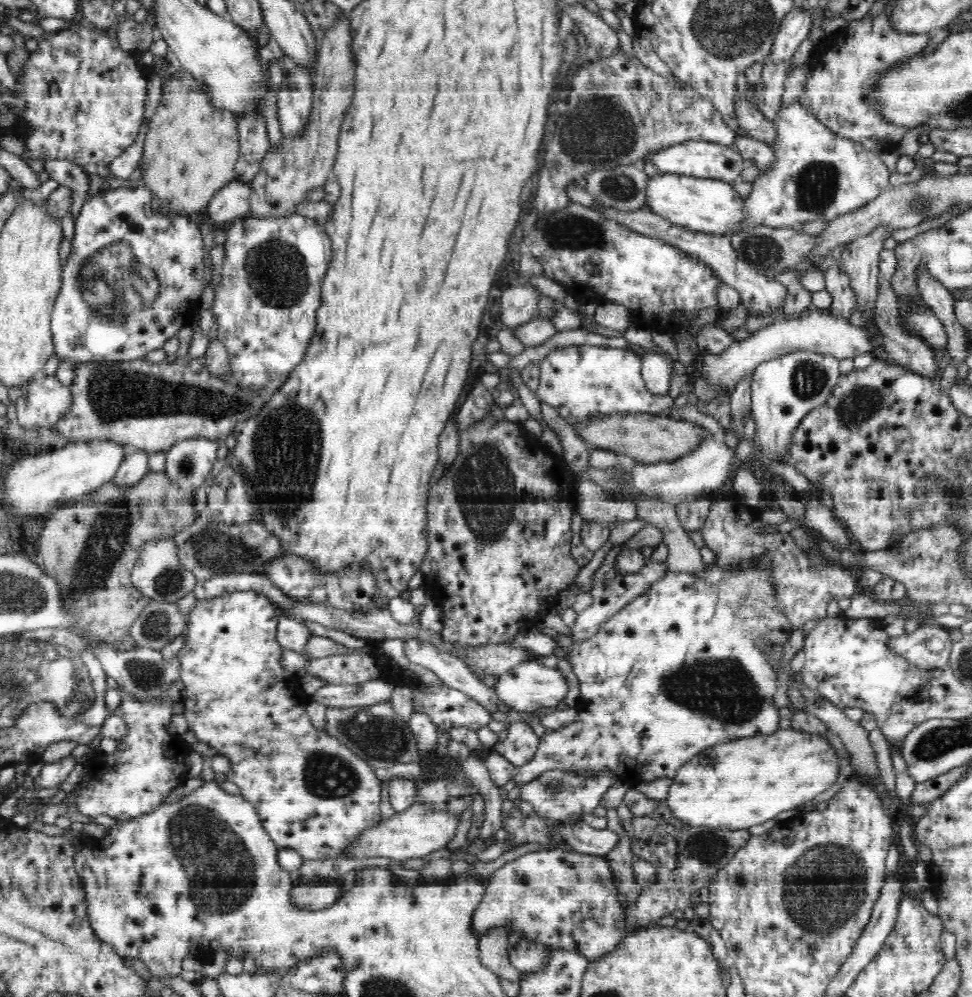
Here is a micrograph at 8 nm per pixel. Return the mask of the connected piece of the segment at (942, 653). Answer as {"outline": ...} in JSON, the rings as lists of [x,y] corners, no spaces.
{"outline":[[[936,623],[918,627],[913,633],[890,638],[888,648],[918,668],[935,669],[946,666],[952,650],[948,631]]]}

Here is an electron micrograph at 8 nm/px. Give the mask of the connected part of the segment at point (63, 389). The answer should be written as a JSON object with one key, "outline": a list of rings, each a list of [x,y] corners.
{"outline":[[[38,371],[35,377],[22,386],[22,394],[17,399],[15,406],[17,421],[22,428],[38,430],[38,428],[52,428],[66,418],[70,404],[72,404],[72,392],[69,386],[64,386],[55,375],[49,376],[44,371]]]}

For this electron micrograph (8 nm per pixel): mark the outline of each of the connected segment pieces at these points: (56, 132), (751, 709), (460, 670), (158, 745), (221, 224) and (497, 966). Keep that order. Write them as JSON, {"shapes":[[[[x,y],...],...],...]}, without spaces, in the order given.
{"shapes":[[[[72,24],[67,30],[60,31],[60,34],[50,36],[48,40],[40,42],[40,48],[30,54],[30,60],[26,62],[24,68],[24,78],[18,80],[18,98],[26,102],[26,110],[22,112],[22,124],[16,126],[14,130],[22,136],[23,140],[28,142],[32,156],[36,158],[46,158],[46,160],[68,160],[81,168],[90,176],[113,177],[108,171],[108,164],[117,156],[120,156],[124,150],[132,146],[138,136],[140,126],[144,120],[144,104],[146,104],[146,86],[148,86],[148,75],[137,64],[134,54],[123,49],[117,40],[117,32],[108,32],[99,30],[87,30],[81,24]]],[[[714,563],[711,566],[705,565],[705,574],[702,578],[695,578],[694,575],[686,572],[668,571],[643,595],[638,595],[628,606],[624,606],[620,612],[616,612],[608,622],[604,622],[594,636],[582,641],[582,644],[572,646],[570,658],[572,658],[572,668],[579,680],[580,696],[590,706],[583,706],[581,713],[568,726],[542,735],[535,756],[522,766],[512,764],[498,752],[488,751],[485,763],[491,782],[498,787],[504,786],[510,779],[514,780],[515,784],[526,784],[537,779],[543,772],[558,769],[564,772],[566,770],[570,772],[587,770],[593,774],[611,772],[621,781],[650,783],[660,780],[660,778],[672,778],[680,767],[684,767],[688,760],[697,756],[698,752],[705,751],[706,748],[728,741],[745,739],[749,736],[769,735],[776,732],[780,729],[778,725],[780,712],[773,702],[774,694],[778,690],[776,685],[778,676],[772,661],[770,661],[770,655],[766,653],[766,647],[762,643],[773,642],[773,646],[784,646],[786,640],[782,640],[782,620],[762,620],[762,612],[766,612],[766,608],[770,608],[770,604],[766,604],[766,600],[770,600],[770,584],[766,584],[766,580],[762,580],[762,576],[754,576],[754,572],[746,572],[746,576],[730,576],[730,580],[722,580],[722,572],[718,572],[718,568],[714,568]]],[[[418,639],[405,640],[405,655],[413,664],[420,664],[432,670],[448,686],[465,692],[472,699],[482,703],[490,714],[498,711],[497,704],[500,700],[496,691],[479,680],[468,665],[456,655],[436,649],[430,641]]],[[[118,688],[118,690],[120,690],[120,693],[122,694],[122,700],[118,708],[116,708],[116,710],[113,710],[113,714],[119,716],[128,725],[128,730],[126,731],[126,734],[122,736],[121,739],[116,739],[117,746],[116,752],[114,752],[114,754],[100,754],[99,758],[90,760],[85,764],[85,773],[82,776],[80,782],[78,782],[77,786],[73,789],[73,794],[75,794],[73,801],[64,801],[65,795],[61,795],[55,800],[46,801],[47,808],[46,811],[42,814],[42,822],[44,824],[54,824],[54,820],[56,820],[58,816],[62,816],[64,812],[78,812],[78,814],[84,814],[84,816],[89,817],[102,816],[102,814],[106,814],[106,816],[111,816],[115,819],[136,819],[139,816],[151,813],[154,809],[158,808],[158,806],[162,805],[162,801],[164,800],[164,798],[166,798],[166,796],[168,796],[168,794],[170,794],[170,792],[172,792],[174,788],[178,788],[178,785],[187,778],[186,763],[184,763],[187,750],[180,742],[178,734],[172,733],[172,731],[170,731],[168,727],[171,718],[174,716],[174,714],[172,714],[172,706],[174,706],[174,702],[172,701],[172,699],[170,699],[170,697],[166,695],[161,699],[156,699],[156,697],[152,697],[149,701],[140,701],[138,697],[134,697],[134,695],[130,695],[130,693],[123,694],[123,692],[121,692],[121,688]]],[[[234,177],[213,196],[204,214],[213,229],[226,228],[238,218],[250,215],[251,188],[246,182]]],[[[492,928],[479,938],[479,953],[482,965],[492,969],[502,979],[519,981],[522,974],[510,963],[508,944],[509,928]]]]}

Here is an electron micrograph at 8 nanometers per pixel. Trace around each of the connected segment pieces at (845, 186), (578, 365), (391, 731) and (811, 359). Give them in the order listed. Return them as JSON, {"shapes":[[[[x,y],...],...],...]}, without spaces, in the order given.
{"shapes":[[[[797,101],[785,108],[782,107],[772,122],[776,127],[776,142],[771,146],[775,154],[775,163],[754,179],[750,194],[745,198],[744,207],[748,211],[748,218],[744,220],[744,225],[786,228],[799,227],[811,220],[831,221],[872,202],[889,187],[890,170],[880,159],[878,152],[866,149],[862,144],[835,137]]],[[[558,346],[538,363],[537,398],[556,408],[574,430],[582,422],[594,422],[614,414],[648,413],[658,415],[673,406],[670,396],[650,393],[641,375],[641,356],[628,348],[606,346]]],[[[391,701],[379,702],[369,707],[327,708],[325,719],[327,727],[324,732],[338,739],[352,753],[365,761],[388,760],[394,764],[420,762],[418,743],[414,740],[414,733],[410,730],[408,722],[400,720]]],[[[796,351],[761,362],[753,370],[750,382],[750,416],[756,423],[753,442],[760,452],[776,464],[784,464],[781,454],[790,445],[791,434],[799,421],[814,408],[826,404],[840,378],[839,360],[830,354]]]]}

